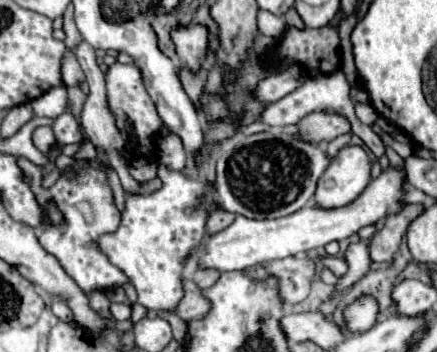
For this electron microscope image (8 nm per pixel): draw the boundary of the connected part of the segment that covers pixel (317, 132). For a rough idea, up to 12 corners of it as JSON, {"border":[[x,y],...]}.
{"border":[[311,112],[297,136],[315,146],[351,132],[335,112]]}

